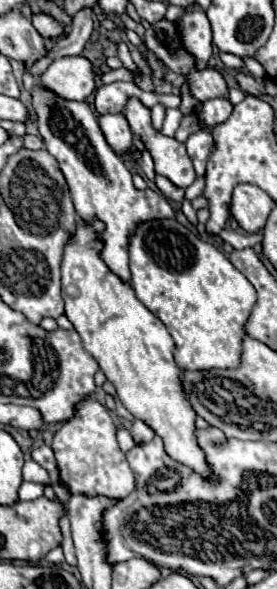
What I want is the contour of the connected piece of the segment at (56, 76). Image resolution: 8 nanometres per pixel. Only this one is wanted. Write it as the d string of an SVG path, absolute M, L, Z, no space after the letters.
M82 55L62 57L56 59L44 75L40 75L40 83L64 99L84 101L96 91L94 65Z

